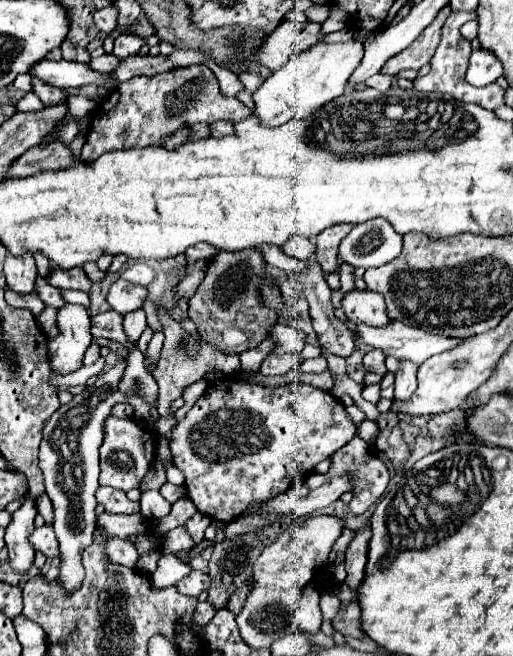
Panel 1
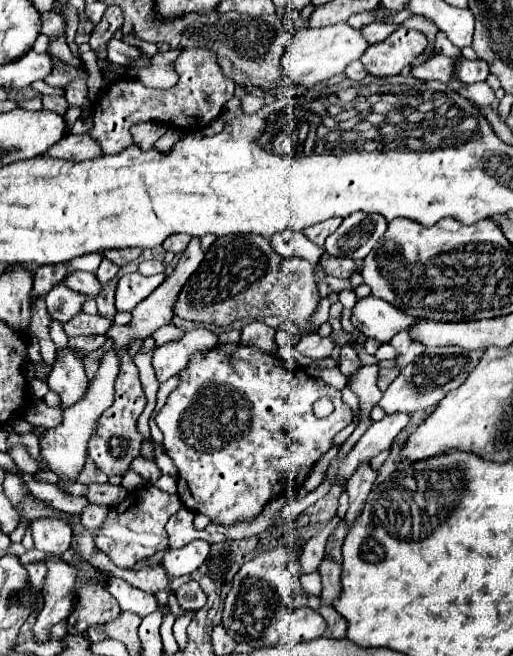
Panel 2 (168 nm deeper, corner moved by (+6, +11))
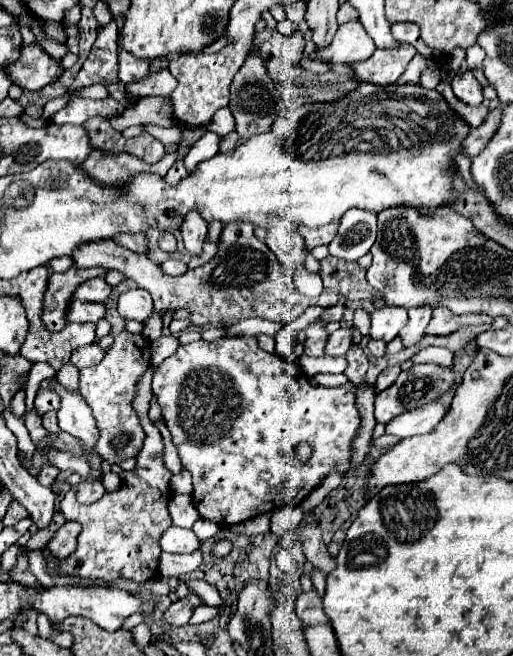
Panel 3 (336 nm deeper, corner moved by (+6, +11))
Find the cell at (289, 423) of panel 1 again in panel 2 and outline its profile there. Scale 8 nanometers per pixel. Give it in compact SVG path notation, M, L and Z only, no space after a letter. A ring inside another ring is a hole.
M226 343L226 345L216 345L214 349L208 351L196 351L192 353L188 365L178 373L180 375L180 385L168 395L166 405L158 411L156 415L156 425L160 427L160 431L164 433L164 447L168 457L174 461L174 465L178 467L180 475L178 475L178 497L184 503L186 509L194 511L194 513L202 513L206 515L212 523L216 525L234 525L234 523L250 523L262 509L264 505L268 505L272 499L276 499L280 493L288 491L288 499L294 499L298 489L304 485L312 465L320 459L320 455L324 455L330 447L332 447L332 439L338 431L342 431L346 425L350 425L352 421L352 409L342 401L342 395L338 389L326 385L322 379L316 379L312 375L308 375L304 371L304 367L300 365L292 365L286 359L278 357L278 355L270 355L260 351L256 345L242 345L242 343ZM320 397L330 397L334 403L334 411L330 413L330 417L318 419L312 411L312 405L320 399Z

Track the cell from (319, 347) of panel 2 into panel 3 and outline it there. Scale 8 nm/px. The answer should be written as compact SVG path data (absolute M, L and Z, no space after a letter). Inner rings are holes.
M338 329L338 331L334 331L334 333L328 337L324 355L330 355L330 357L344 355L344 353L348 351L350 343L352 343L352 331L350 331L350 329Z

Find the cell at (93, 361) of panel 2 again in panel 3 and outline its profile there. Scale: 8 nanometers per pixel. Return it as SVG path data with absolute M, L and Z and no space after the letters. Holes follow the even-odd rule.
M122 331L114 337L112 347L106 351L104 359L98 365L80 369L80 393L92 407L92 415L100 429L100 437L94 445L94 451L108 461L110 465L118 465L128 457L136 457L144 443L144 429L136 411L132 409L132 401L136 397L138 381L146 373L150 365L150 343L142 335L134 335Z

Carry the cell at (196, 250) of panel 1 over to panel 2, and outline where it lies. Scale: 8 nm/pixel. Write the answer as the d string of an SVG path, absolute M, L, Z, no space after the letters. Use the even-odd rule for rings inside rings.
M176 233L176 235L170 235L170 237L162 243L162 247L164 247L166 251L172 251L172 253L182 253L182 251L184 251L184 247L188 245L188 241L190 241L190 237L188 237L188 235Z

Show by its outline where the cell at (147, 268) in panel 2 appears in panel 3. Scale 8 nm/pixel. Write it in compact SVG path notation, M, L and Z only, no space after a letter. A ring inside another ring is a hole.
M168 259L168 261L164 261L164 263L160 265L160 269L162 269L162 273L166 273L166 275L182 275L182 273L188 271L188 267L186 267L180 259Z

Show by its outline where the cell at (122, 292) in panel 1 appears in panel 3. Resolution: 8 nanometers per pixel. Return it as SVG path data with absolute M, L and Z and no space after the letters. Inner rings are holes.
M128 289L118 297L118 313L122 319L146 321L152 315L152 297L146 289Z

